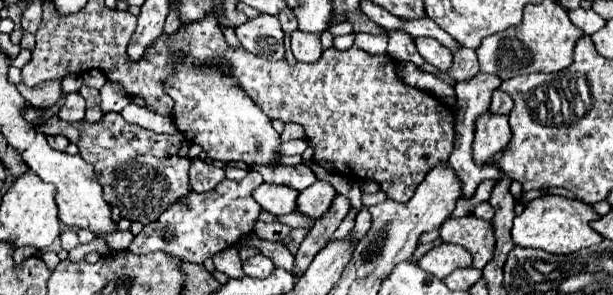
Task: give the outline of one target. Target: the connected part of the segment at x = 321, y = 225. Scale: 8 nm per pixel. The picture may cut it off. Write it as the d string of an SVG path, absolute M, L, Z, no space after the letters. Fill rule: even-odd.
M336 196L332 208L320 216L314 224L314 228L310 230L310 234L304 238L300 250L296 252L296 270L306 270L306 266L312 262L312 258L328 244L328 240L332 238L332 234L336 232L336 228L340 226L342 218L348 214L350 210L350 202L344 196Z

